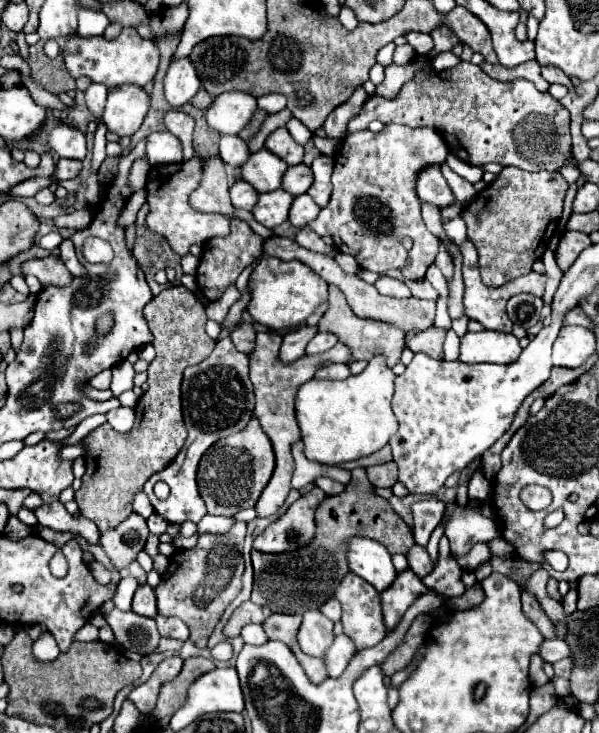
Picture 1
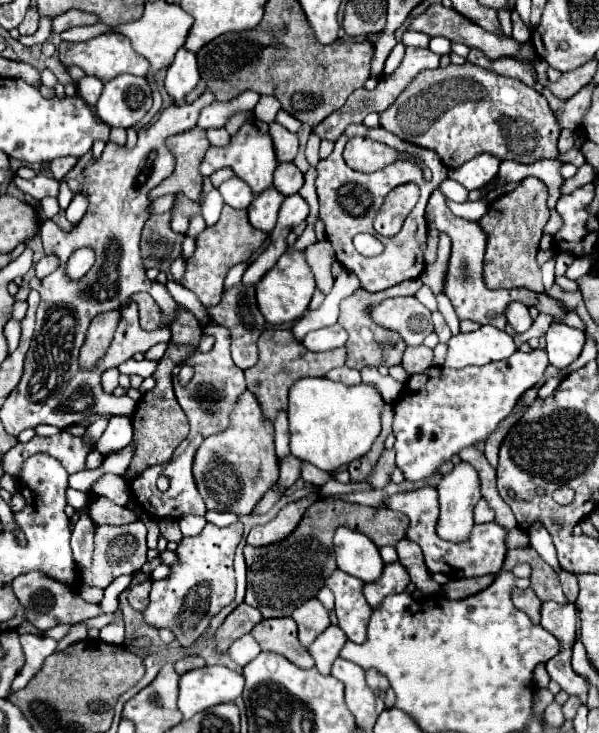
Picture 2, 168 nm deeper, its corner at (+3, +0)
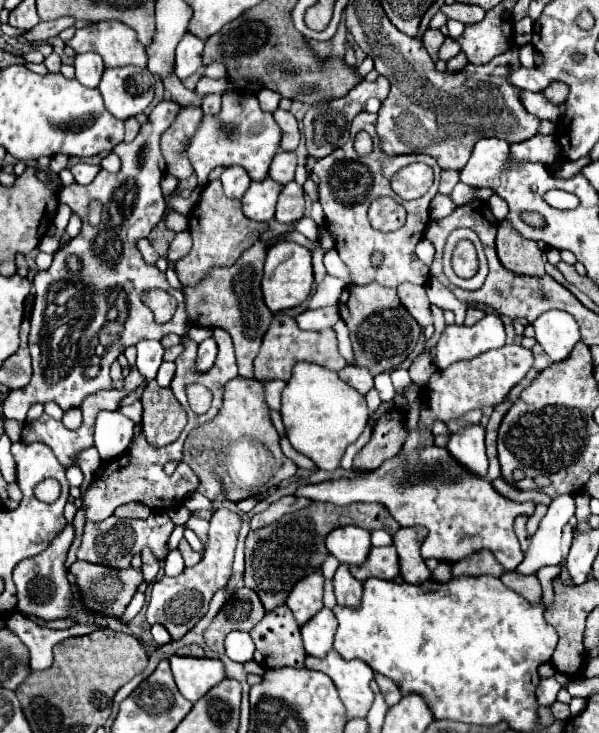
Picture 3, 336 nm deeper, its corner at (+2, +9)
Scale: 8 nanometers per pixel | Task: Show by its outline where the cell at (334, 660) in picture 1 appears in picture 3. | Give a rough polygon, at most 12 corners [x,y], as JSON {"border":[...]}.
{"border":[[321,609],[301,629],[307,655],[323,659],[333,649],[337,619]]}

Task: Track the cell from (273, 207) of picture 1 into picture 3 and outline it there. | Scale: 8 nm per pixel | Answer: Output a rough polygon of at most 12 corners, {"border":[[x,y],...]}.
{"border":[[271,177],[253,181],[243,195],[243,213],[271,221],[281,185]]}

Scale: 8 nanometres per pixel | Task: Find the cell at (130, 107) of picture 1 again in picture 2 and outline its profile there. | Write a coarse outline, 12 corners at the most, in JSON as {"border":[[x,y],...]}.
{"border":[[120,74],[94,110],[114,128],[136,126],[152,106],[146,78]]}

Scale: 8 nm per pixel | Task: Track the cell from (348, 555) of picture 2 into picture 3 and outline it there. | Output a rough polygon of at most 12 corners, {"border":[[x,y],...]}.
{"border":[[355,525],[327,535],[329,553],[347,565],[363,565],[371,533]]}

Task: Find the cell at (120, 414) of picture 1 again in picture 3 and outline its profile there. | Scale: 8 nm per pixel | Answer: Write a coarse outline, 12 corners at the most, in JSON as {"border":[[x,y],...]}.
{"border":[[101,411],[95,445],[103,461],[123,455],[133,421]]}

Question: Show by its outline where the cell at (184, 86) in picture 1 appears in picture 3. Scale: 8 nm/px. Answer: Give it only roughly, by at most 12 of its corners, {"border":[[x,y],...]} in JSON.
{"border":[[191,33],[179,41],[175,73],[187,79],[201,69],[203,41]]}

